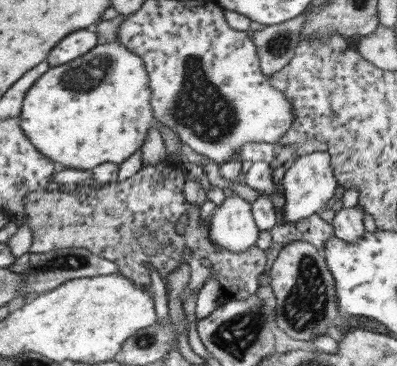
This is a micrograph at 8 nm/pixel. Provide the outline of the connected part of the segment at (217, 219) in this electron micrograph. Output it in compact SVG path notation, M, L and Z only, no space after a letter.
M235 193L225 197L209 219L211 243L231 253L242 254L257 246L260 233L250 201Z

